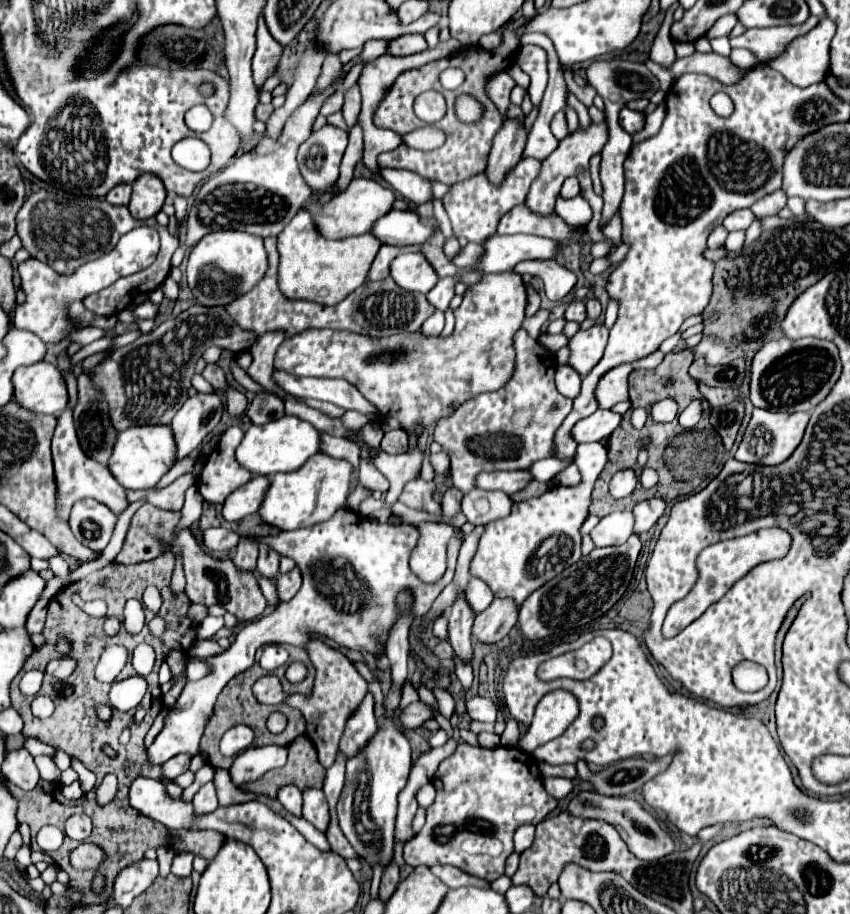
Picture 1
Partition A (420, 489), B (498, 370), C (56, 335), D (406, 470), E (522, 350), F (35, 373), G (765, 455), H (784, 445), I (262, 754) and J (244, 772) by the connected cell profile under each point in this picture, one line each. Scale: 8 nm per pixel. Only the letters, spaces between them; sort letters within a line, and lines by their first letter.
A
B
C
D
E
F
G H
I J

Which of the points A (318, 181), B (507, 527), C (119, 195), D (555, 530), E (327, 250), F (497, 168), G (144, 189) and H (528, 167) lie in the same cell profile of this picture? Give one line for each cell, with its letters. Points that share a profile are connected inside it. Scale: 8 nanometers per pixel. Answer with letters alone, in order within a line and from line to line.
A
B D
C
E
F
G
H

